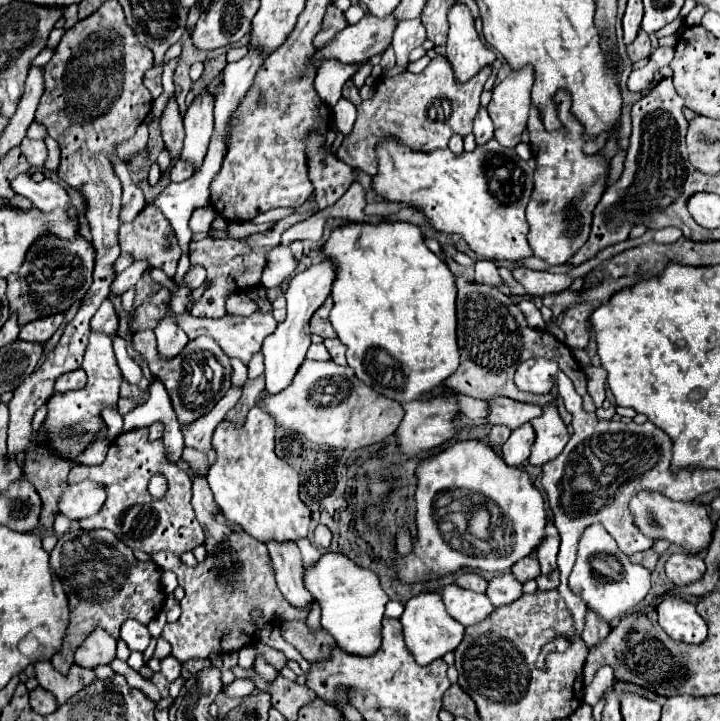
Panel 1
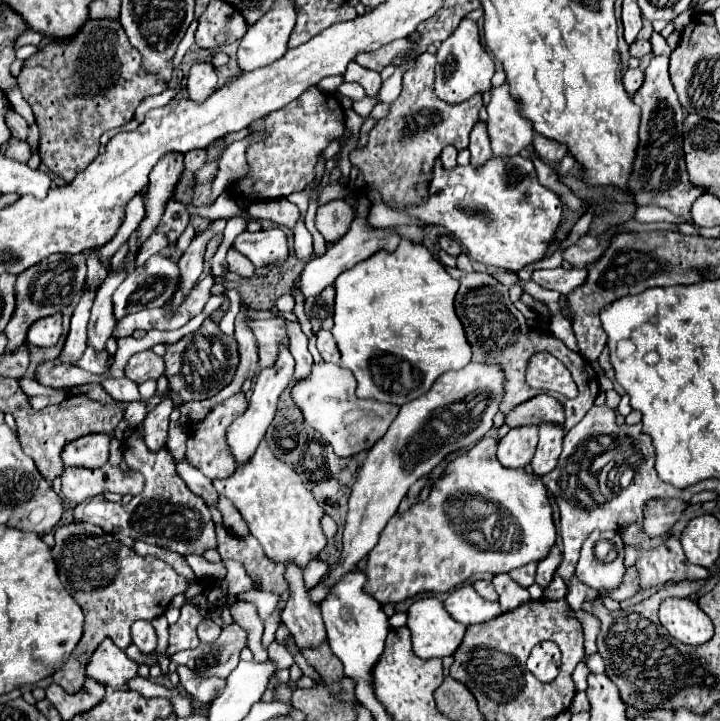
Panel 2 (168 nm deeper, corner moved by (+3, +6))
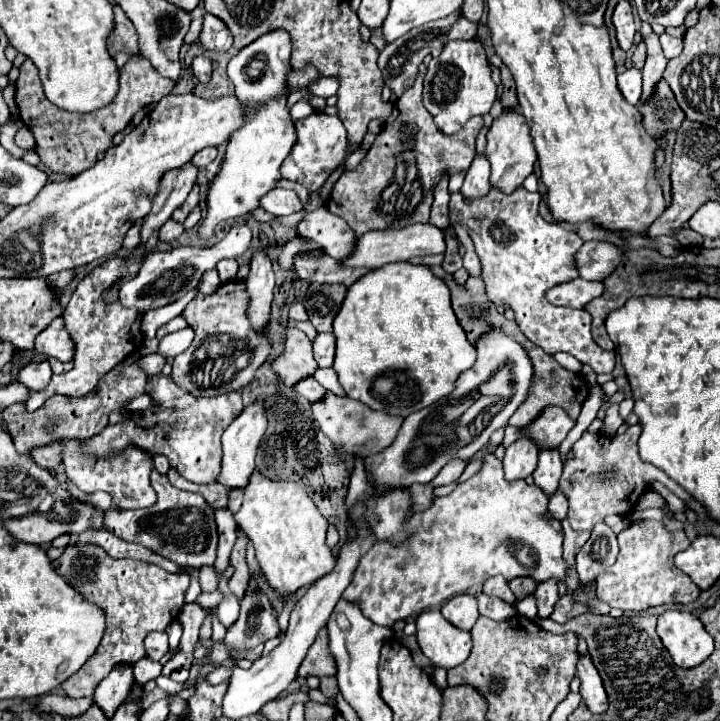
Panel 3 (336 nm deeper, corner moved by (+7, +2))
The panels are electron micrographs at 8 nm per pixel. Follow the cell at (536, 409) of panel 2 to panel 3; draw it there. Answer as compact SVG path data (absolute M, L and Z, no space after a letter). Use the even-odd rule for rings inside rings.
M547 406L545 410L539 412L539 418L535 418L535 422L527 426L527 430L515 430L513 426L507 426L503 444L509 446L517 438L529 436L539 448L555 448L565 440L567 432L573 426L575 426L575 420L571 420L563 408Z

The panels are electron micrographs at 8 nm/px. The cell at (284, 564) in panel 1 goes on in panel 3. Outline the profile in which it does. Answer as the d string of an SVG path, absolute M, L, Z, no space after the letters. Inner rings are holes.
M323 628L323 630L319 630L311 648L307 650L307 656L301 662L297 674L303 676L303 678L309 676L309 674L321 678L321 676L335 676L335 672L337 672L335 660L327 650L327 630Z

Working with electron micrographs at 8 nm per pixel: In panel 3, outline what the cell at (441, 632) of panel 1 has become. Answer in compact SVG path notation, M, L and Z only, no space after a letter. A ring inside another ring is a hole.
M425 610L417 616L417 642L423 654L439 668L455 668L471 652L471 634L451 626L439 610Z

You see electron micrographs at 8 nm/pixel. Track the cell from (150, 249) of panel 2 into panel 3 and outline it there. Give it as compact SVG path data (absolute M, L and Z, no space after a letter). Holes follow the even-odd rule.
M167 220L161 226L161 230L159 230L159 242L167 242L169 244L169 242L177 240L181 234L183 234L183 226L177 224L177 222L173 222L173 220Z

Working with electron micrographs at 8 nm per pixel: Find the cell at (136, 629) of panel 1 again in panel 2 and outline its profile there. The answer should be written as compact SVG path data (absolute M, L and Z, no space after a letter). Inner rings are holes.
M139 620L131 626L131 634L133 634L133 644L145 652L145 654L151 654L155 648L157 648L157 634L155 634L155 628L151 622L147 620Z

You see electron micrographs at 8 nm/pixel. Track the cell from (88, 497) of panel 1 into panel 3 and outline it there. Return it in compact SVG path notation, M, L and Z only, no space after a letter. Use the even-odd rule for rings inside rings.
M63 440L67 450L63 456L63 466L69 482L73 482L81 492L93 494L97 490L109 492L113 498L113 504L123 510L137 510L137 508L149 508L155 504L157 494L149 484L149 474L153 470L151 456L145 450L139 450L137 446L127 446L123 452L113 454L111 458L89 458L79 452L79 440Z

